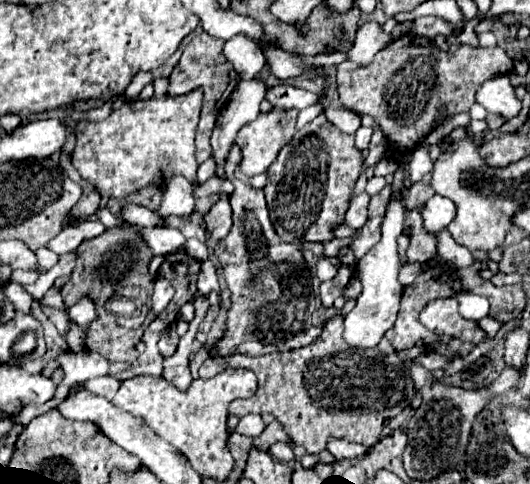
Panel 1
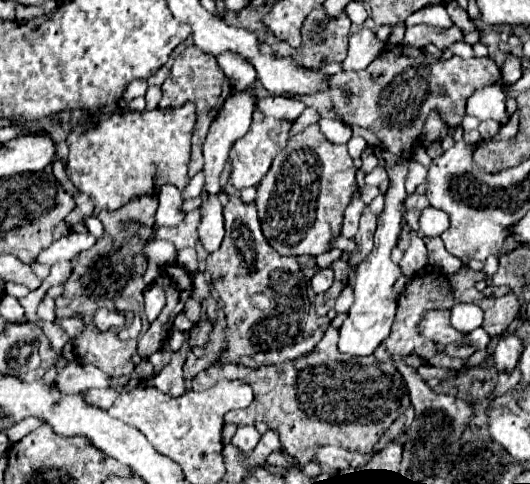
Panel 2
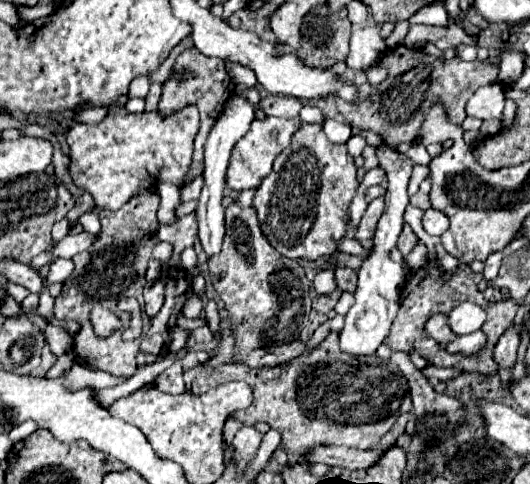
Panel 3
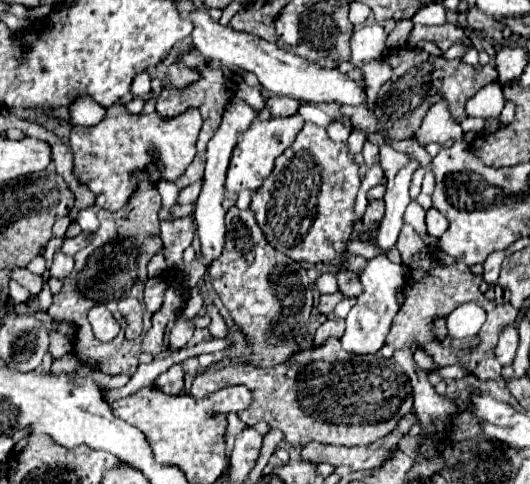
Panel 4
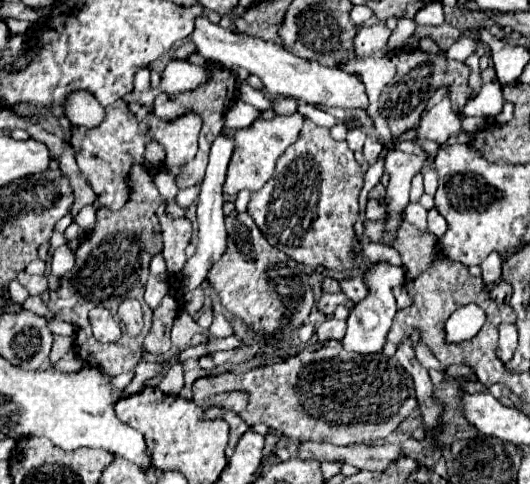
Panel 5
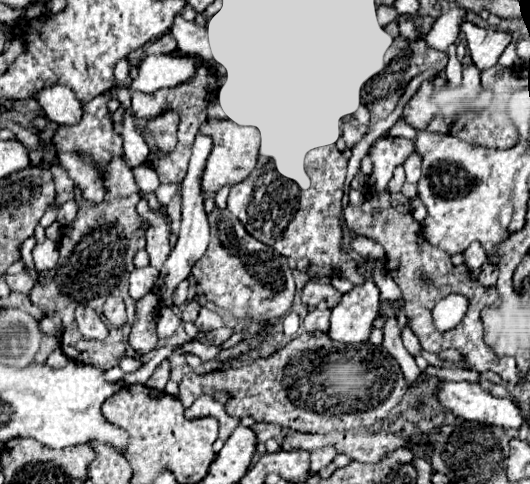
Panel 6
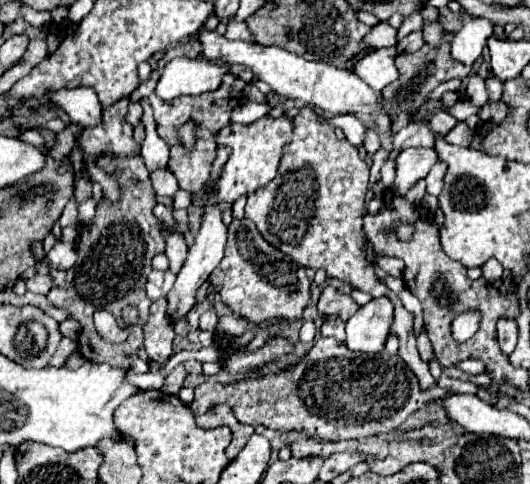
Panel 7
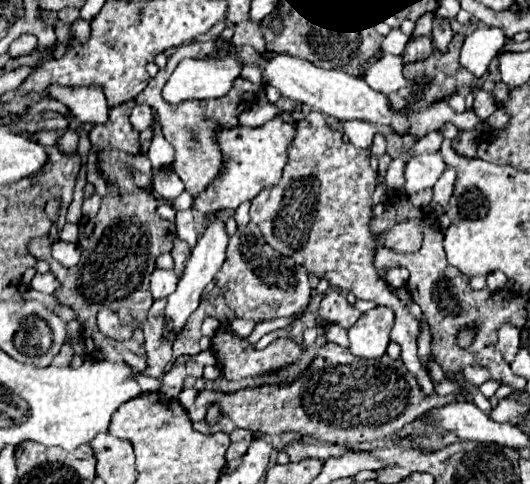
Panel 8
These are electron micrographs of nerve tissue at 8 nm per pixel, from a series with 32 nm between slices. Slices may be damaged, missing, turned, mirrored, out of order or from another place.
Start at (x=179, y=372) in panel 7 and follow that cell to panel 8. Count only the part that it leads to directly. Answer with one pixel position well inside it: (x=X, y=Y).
(x=173, y=381)

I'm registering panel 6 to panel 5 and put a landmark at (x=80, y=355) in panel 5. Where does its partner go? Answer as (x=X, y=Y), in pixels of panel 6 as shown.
(x=65, y=352)

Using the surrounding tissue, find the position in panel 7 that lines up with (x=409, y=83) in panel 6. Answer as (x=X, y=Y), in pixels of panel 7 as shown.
(x=431, y=95)

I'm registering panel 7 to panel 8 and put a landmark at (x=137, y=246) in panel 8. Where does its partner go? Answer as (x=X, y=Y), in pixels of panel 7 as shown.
(x=134, y=245)

